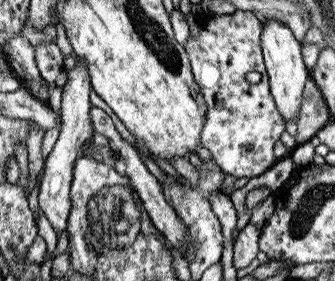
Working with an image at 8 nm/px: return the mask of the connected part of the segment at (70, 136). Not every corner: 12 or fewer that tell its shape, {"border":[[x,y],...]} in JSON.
{"border":[[85,64],[67,72],[61,132],[45,160],[37,204],[65,230],[81,144],[107,148],[91,124]]}

